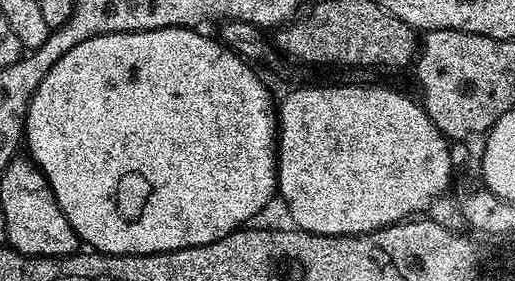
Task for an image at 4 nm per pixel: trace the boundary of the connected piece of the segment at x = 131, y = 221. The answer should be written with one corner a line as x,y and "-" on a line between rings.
170,26
170,27
169,27
169,28
157,28
157,29
156,29
156,30
126,30
126,31
125,31
125,32
124,32
124,33
123,33
123,34
98,34
98,35
97,35
97,36
93,36
93,37
92,37
92,38
90,38
90,39
89,39
89,40
85,40
85,41
84,41
84,42
82,42
82,43
81,43
81,44
77,44
77,48
69,48
69,52
65,52
65,56
61,56
61,60
57,60
57,64
53,64
53,68
49,68
49,72
48,72
48,73
47,73
47,75
45,75
45,77
43,77
43,79
42,79
42,80
41,80
41,84
40,84
40,85
39,85
39,87
38,87
38,88
37,88
37,92
36,92
36,93
35,93
35,95
34,95
34,96
33,96
33,100
32,100
32,101
31,101
31,107
29,107
29,108
28,108
28,109
27,109
27,125
26,125
26,127
25,127
25,150
26,150
26,146
27,146
27,150
28,150
28,151
27,151
27,150
26,150
26,153
27,153
27,154
28,154
28,155
29,155
29,157
30,157
30,159
31,159
31,161
32,161
32,162
34,162
34,163
35,163
35,165
36,165
36,166
38,166
38,168
39,168
39,171
40,171
40,172
41,172
41,173
43,173
43,174
44,174
44,176
46,176
46,178
47,178
47,182
48,182
48,184
49,184
49,185
51,185
51,191
52,191
52,192
53,192
53,196
54,196
54,197
55,197
55,199
56,199
56,200
57,200
57,204
58,204
58,205
59,205
59,207
60,207
60,208
61,208
61,212
65,212
65,220
69,220
69,224
73,224
73,232
77,232
77,236
78,236
78,237
79,237
79,240
80,240
80,243
83,243
83,244
86,244
86,245
87,245
87,246
88,246
88,247
90,247
90,249
92,249
92,250
94,250
94,251
96,251
96,252
98,252
98,253
101,253
101,254
152,254
152,253
153,253
153,252
169,252
169,251
170,251
170,250
180,250
180,249
181,249
181,248
189,248
189,247
190,247
190,246
200,246
200,245
201,245
201,244
213,244
213,240
221,240
221,236
229,236
229,235
230,235
230,234
231,234
231,233
233,233
233,232
234,232
234,230
238,230
238,229
240,229
240,228
243,228
243,227
246,227
246,226
247,226
247,225
248,225
248,223
250,223
250,222
247,222
247,221
249,221
249,220
250,220
250,218
255,218
255,217
257,217
257,216
258,216
258,214
259,214
259,213
261,213
261,212
262,212
262,210
263,210
263,209
265,209
265,208
266,208
266,206
267,206
267,205
269,205
269,204
270,204
270,202
271,202
271,197
272,197
272,198
273,198
273,199
274,199
274,198
275,198
275,197
276,197
276,194
277,194
277,106
276,106
276,103
275,103
275,102
274,102
274,101
273,101
273,102
272,102
272,103
271,103
271,94
270,94
270,92
269,92
269,91
267,91
267,86
266,86
266,84
265,84
265,83
263,83
263,82
262,82
262,80
261,80
261,79
259,79
259,78
258,78
258,76
257,76
257,75
255,75
255,74
254,74
254,72
253,72
253,71
251,71
251,70
254,70
254,69
252,69
252,67
251,67
251,66
250,66
250,65
248,65
248,63
246,63
246,62
244,62
244,61
243,61
243,59
242,59
242,58
240,58
240,57
239,57
239,55
238,55
238,54
235,54
235,53
233,53
233,51
232,51
232,50
231,50
231,49
229,49
229,47
227,47
227,46
224,46
224,45
223,45
223,43
222,43
222,42
220,42
220,41
219,41
219,39
218,39
218,37
215,37
215,36
211,36
211,38
206,38
206,36
205,36
205,35
203,35
203,34
199,34
199,33
203,33
203,32
200,32
200,31
199,31
199,30
198,30
198,29
195,29
195,28
188,28
188,27
185,27
185,26

